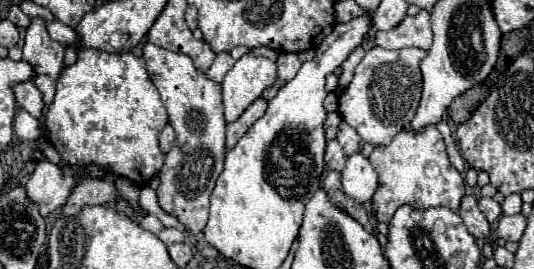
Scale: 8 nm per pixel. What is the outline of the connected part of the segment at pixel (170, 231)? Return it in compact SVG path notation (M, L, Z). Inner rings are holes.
M165 228L165 230L161 230L159 234L159 240L163 242L163 244L175 244L175 242L183 242L183 232L179 232L179 230L175 230L175 228Z

